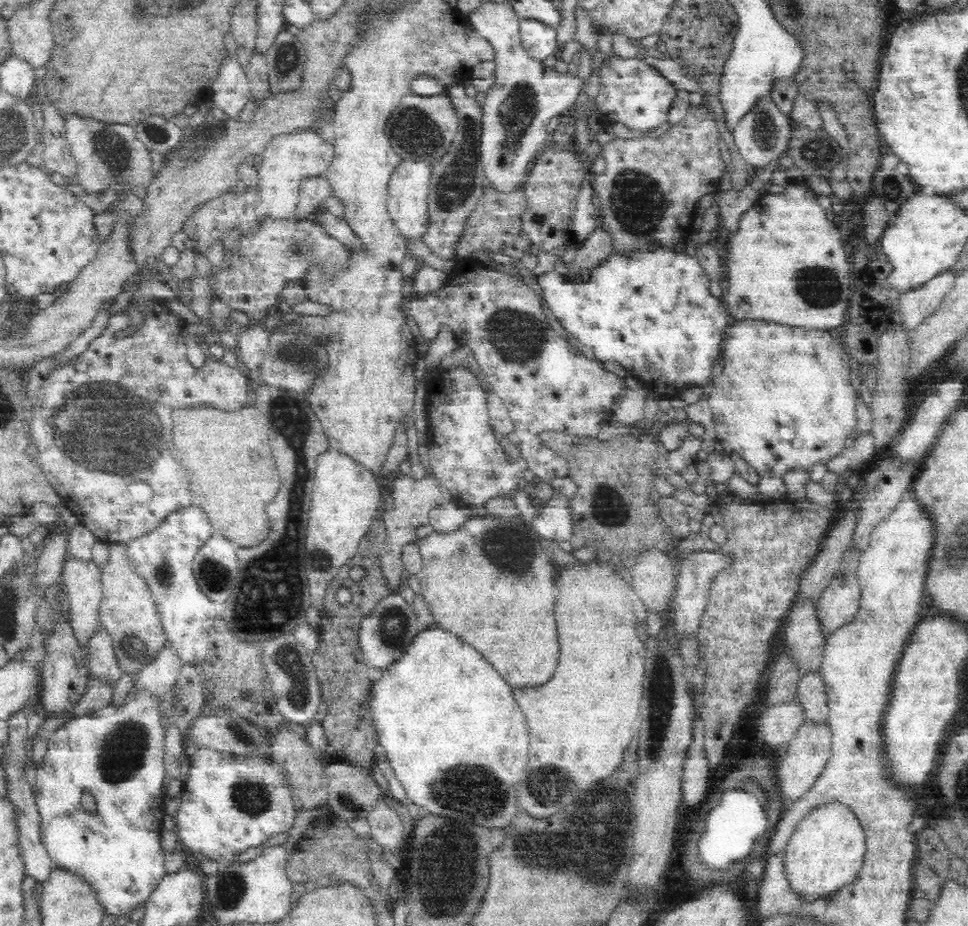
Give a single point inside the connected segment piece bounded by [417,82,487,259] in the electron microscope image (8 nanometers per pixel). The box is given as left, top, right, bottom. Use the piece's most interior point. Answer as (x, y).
(457, 182)

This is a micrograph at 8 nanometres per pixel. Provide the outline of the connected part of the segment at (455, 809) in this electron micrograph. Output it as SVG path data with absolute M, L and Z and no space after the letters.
M426 628L420 630L410 640L404 652L392 664L382 669L382 675L372 683L369 691L369 711L373 721L379 742L385 748L393 771L398 780L403 784L408 797L419 807L426 808L422 812L430 812L452 819L460 819L462 822L480 824L482 826L500 827L512 824L519 811L519 781L524 778L524 768L528 762L528 750L530 750L530 728L526 722L524 712L520 710L518 702L514 700L512 686L504 682L504 678L496 672L496 668L468 642L464 642L460 636L456 636L450 630L442 628Z

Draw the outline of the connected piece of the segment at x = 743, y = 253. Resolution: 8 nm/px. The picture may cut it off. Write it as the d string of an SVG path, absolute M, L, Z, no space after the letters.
M804 179L788 180L784 190L776 193L764 193L756 197L756 200L752 202L750 208L746 208L740 218L736 220L736 228L732 231L727 231L727 244L726 244L726 261L722 262L722 265L726 266L726 269L721 271L721 275L726 277L726 293L722 296L723 303L726 306L727 312L733 322L756 322L764 321L765 323L776 324L778 326L788 327L801 327L804 329L828 329L838 328L838 324L843 326L842 320L846 318L846 298L850 294L850 263L846 256L847 250L844 250L842 245L842 238L840 233L836 229L836 224L832 223L828 216L826 216L826 209L822 208L820 202L818 202L818 195L820 192L816 192L816 189Z

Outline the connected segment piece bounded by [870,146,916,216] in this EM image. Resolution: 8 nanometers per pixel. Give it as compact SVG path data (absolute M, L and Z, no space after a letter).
M888 146L879 148L876 170L872 172L871 190L876 192L889 216L914 193L914 180L904 166L903 160Z

